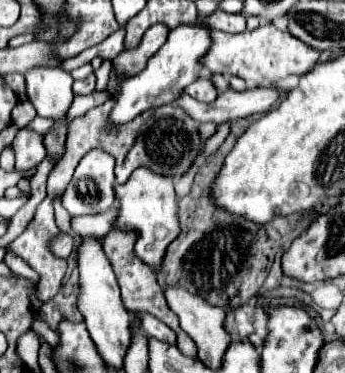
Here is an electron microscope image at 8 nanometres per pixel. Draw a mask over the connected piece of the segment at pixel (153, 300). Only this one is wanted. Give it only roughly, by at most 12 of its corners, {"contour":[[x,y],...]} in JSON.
{"contour":[[111,231],[105,249],[131,311],[177,331],[183,355],[197,347],[167,307],[153,269],[133,253],[135,233]]}

